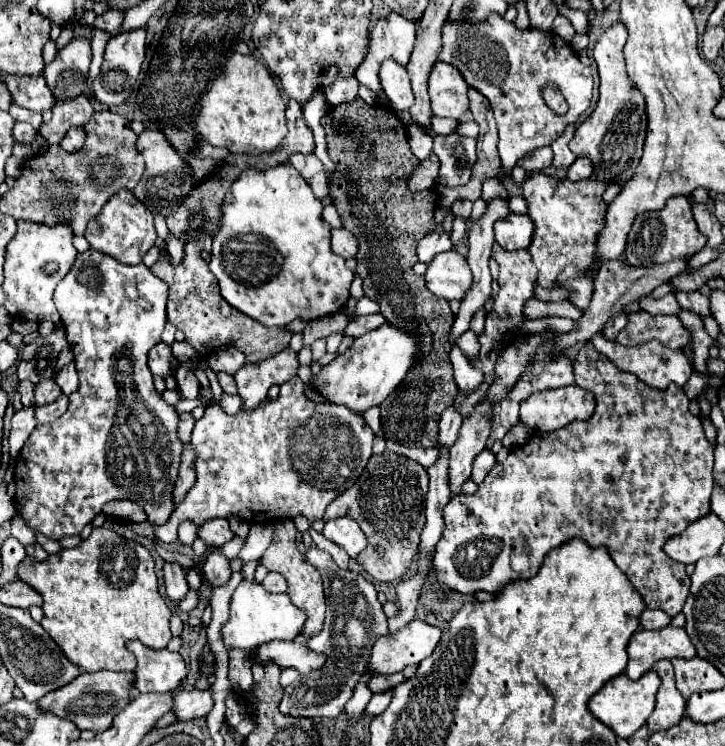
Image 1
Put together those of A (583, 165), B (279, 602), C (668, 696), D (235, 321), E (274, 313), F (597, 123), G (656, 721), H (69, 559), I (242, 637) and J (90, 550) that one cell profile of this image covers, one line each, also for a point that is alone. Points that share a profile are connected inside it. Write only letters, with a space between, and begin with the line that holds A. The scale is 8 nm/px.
A
B I
C G
D
E
F
H J

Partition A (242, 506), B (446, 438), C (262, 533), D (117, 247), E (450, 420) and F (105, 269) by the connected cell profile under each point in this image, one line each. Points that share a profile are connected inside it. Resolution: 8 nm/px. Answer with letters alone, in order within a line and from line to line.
A C
B E
D
F

